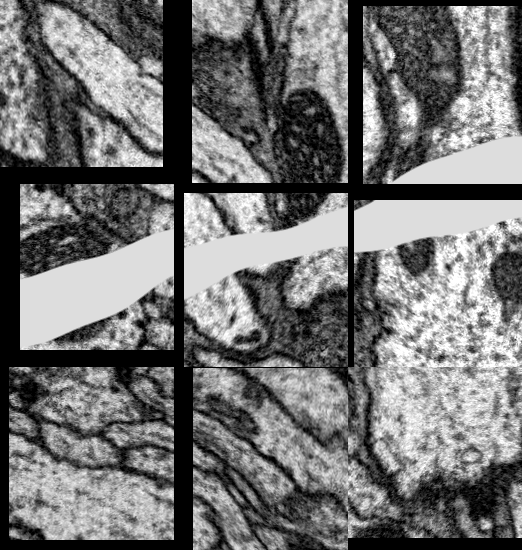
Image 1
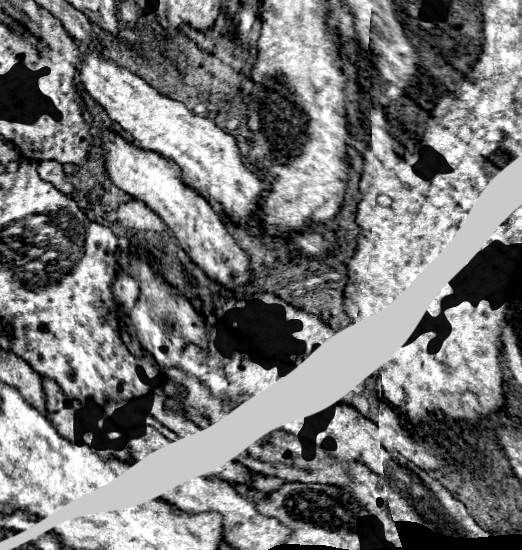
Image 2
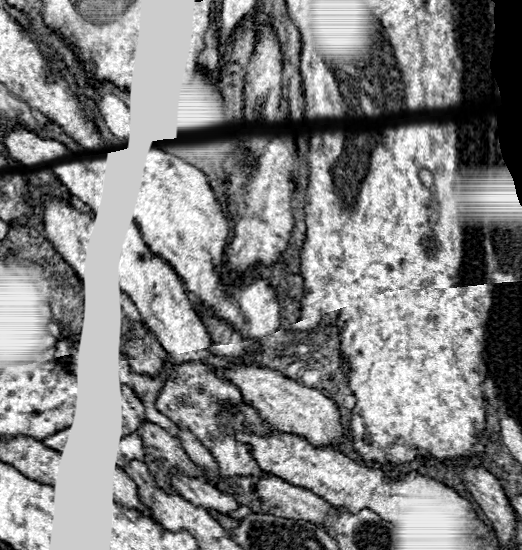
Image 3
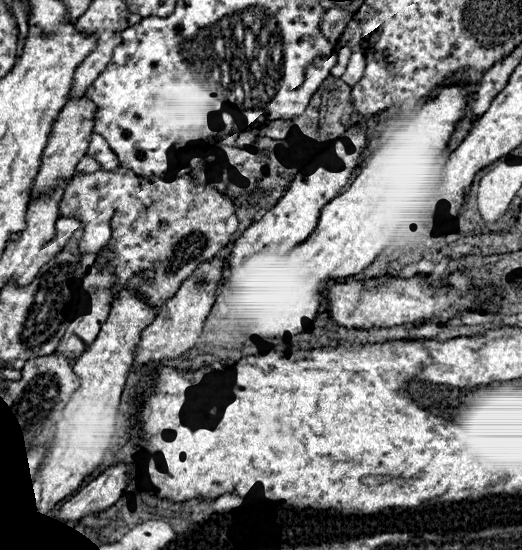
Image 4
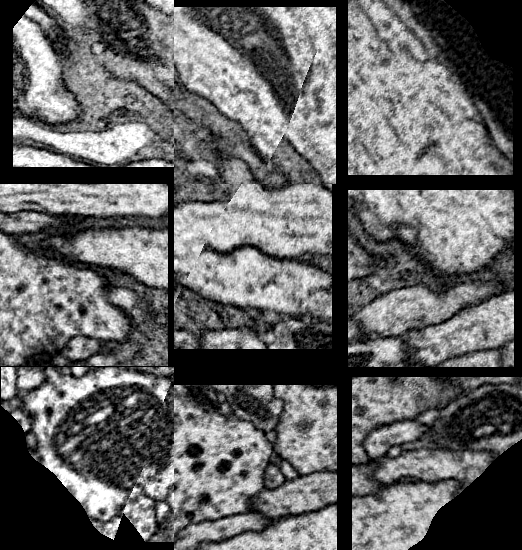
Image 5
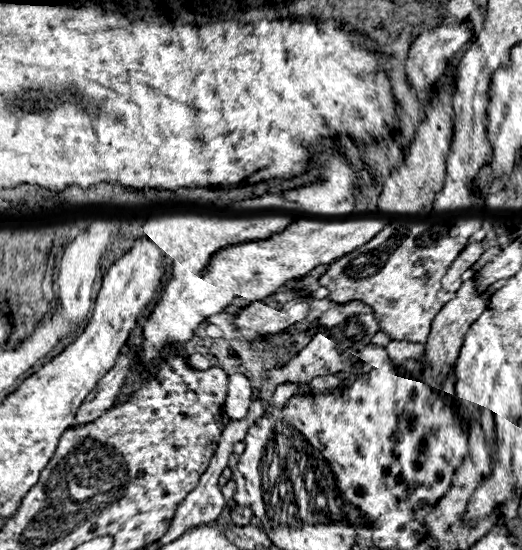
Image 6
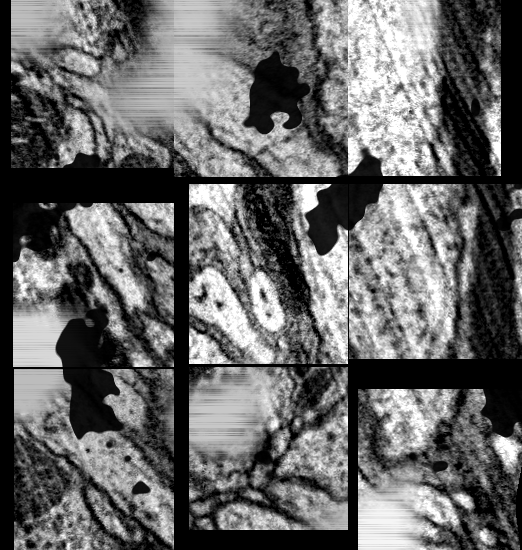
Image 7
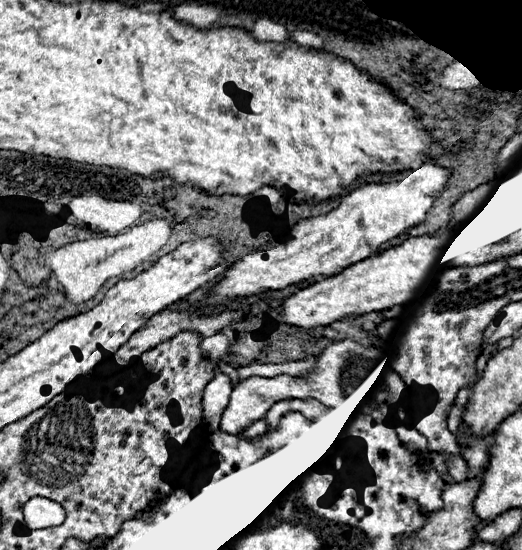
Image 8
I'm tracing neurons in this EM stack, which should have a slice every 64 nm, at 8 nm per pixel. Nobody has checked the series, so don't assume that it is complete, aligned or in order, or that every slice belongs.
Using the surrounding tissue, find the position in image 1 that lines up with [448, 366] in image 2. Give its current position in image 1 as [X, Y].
[465, 430]

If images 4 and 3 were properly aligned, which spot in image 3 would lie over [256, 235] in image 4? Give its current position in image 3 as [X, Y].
[175, 343]

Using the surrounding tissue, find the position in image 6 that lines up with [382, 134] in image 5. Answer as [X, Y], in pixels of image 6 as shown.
[238, 120]

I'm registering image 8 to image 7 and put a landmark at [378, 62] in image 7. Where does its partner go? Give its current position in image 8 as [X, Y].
[101, 69]

